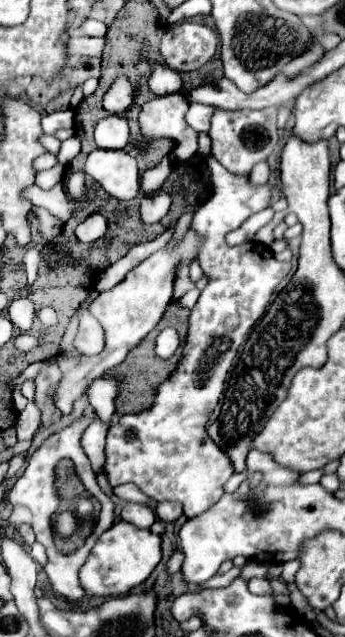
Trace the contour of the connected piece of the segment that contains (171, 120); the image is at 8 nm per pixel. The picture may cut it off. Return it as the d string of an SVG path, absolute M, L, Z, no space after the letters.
M181 93L155 97L141 107L139 125L143 139L169 137L177 141L181 153L177 153L177 161L189 161L197 153L197 133L185 125L185 113L189 103Z

